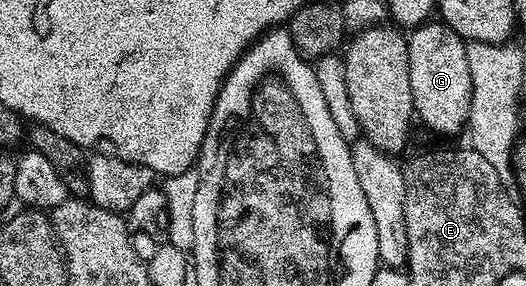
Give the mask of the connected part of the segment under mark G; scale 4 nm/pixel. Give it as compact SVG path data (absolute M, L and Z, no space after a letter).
M441 23L417 26L408 37L408 83L412 83L417 120L422 120L432 132L443 133L446 137L467 128L472 105L472 74L468 71L466 47L467 42L456 35L456 31Z

